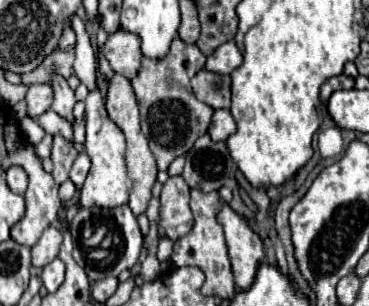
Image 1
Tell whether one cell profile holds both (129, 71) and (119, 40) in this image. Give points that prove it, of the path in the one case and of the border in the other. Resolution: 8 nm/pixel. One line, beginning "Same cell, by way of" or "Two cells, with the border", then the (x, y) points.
Same cell, by way of (122, 56)

